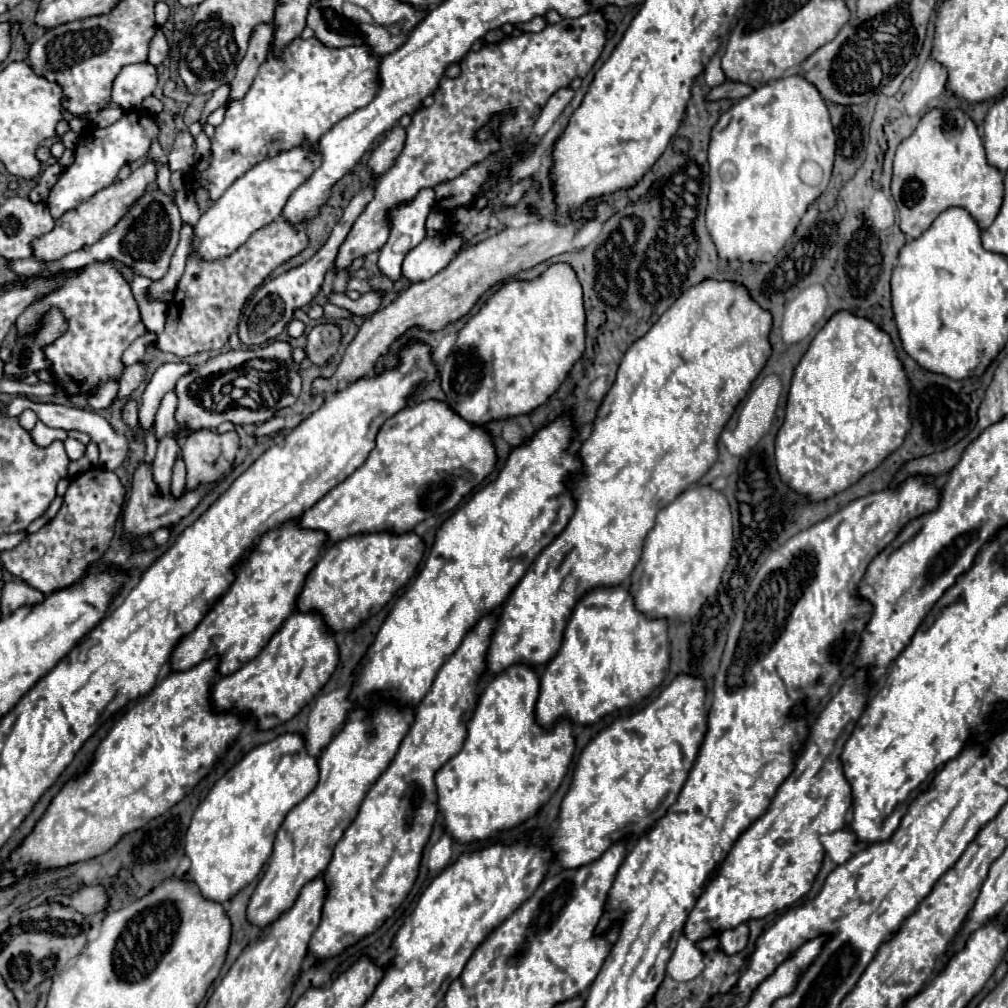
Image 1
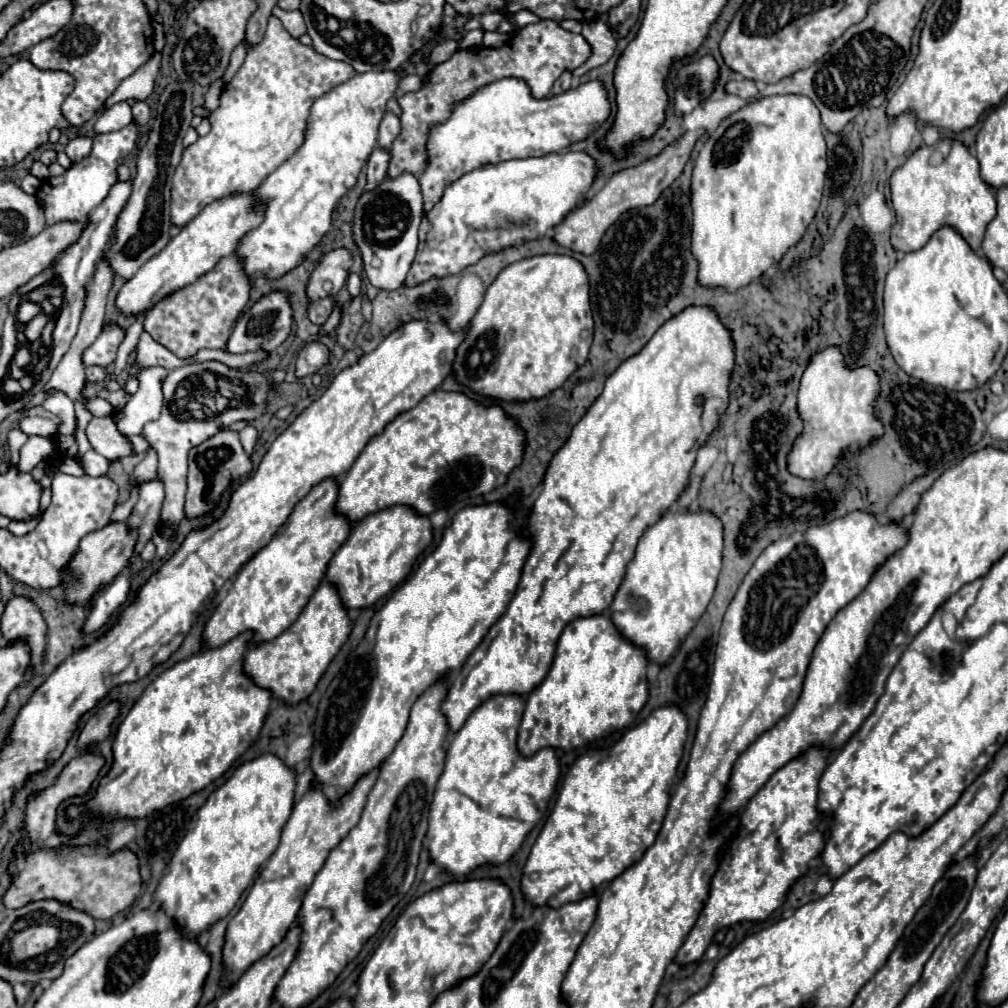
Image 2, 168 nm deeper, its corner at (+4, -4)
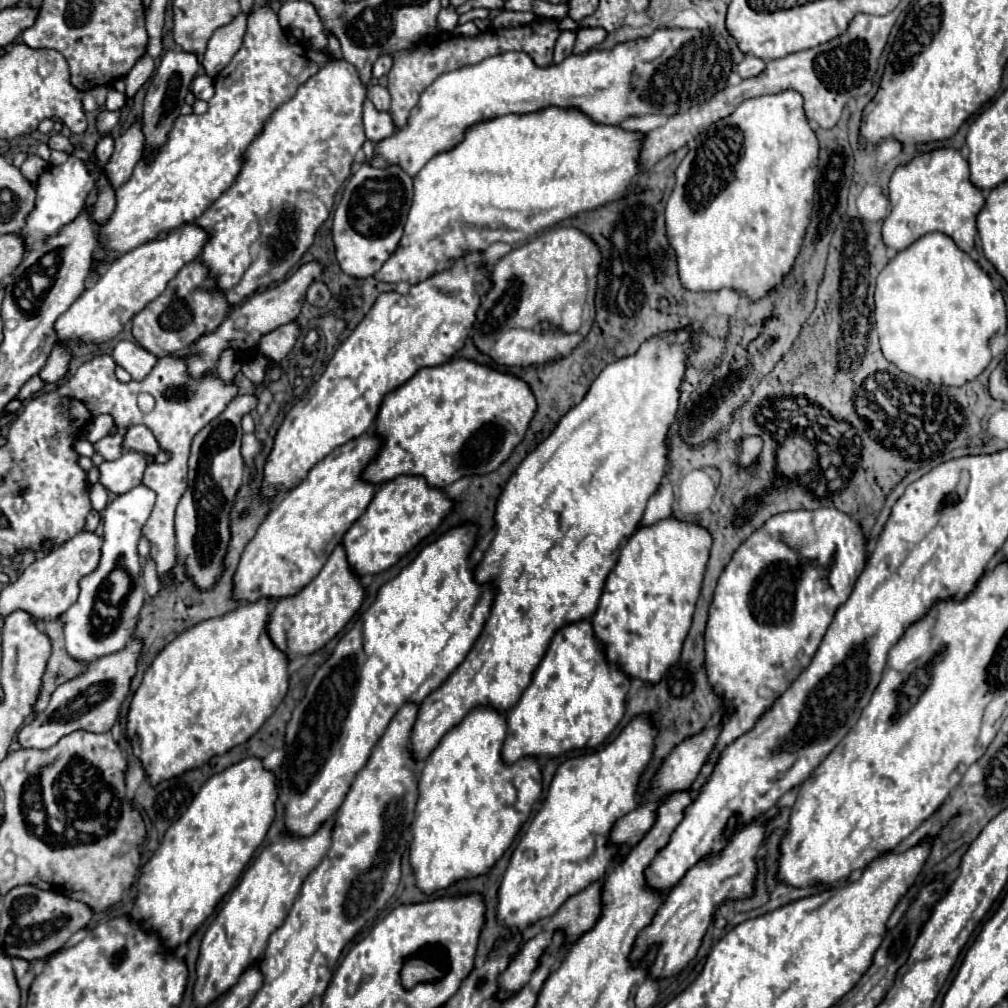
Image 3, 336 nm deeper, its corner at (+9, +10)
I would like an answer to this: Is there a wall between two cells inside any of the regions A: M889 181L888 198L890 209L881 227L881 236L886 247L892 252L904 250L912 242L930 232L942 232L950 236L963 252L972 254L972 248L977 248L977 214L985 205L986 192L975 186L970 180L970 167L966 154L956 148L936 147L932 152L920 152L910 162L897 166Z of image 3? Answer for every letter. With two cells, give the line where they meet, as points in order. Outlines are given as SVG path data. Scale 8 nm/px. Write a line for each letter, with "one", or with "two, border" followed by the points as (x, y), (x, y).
A: one

